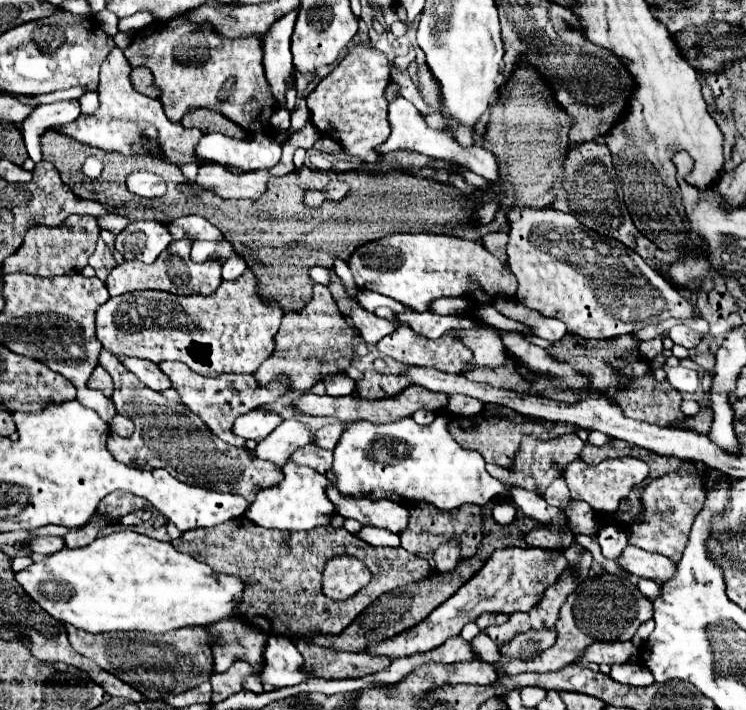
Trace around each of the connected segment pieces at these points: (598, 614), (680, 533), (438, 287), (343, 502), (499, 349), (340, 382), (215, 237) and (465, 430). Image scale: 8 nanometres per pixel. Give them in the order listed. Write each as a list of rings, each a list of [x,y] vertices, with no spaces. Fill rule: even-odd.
[[[602,573],[596,577],[588,577],[582,581],[574,593],[568,595],[566,603],[560,609],[560,617],[556,621],[556,643],[540,651],[538,655],[530,659],[518,659],[500,655],[500,661],[492,663],[496,671],[516,675],[516,673],[546,673],[546,671],[558,671],[564,665],[574,663],[580,657],[580,651],[594,643],[594,641],[630,641],[636,633],[636,629],[652,617],[652,601],[648,601],[636,587],[634,577],[618,577],[610,573]]]
[[[682,461],[678,471],[672,471],[664,477],[658,477],[650,481],[642,491],[642,511],[640,517],[630,525],[626,531],[628,541],[636,547],[642,547],[646,551],[654,551],[660,555],[670,557],[672,561],[680,561],[680,555],[686,547],[688,533],[692,527],[692,519],[704,505],[706,497],[706,475],[700,473],[706,471],[704,463],[696,461]]]
[[[394,233],[394,235],[386,235],[382,239],[360,245],[350,255],[348,267],[354,275],[356,285],[364,285],[364,289],[368,289],[368,291],[376,291],[376,293],[382,293],[386,297],[392,297],[392,299],[412,307],[418,313],[426,311],[428,303],[432,299],[438,299],[438,297],[444,297],[444,295],[466,297],[466,289],[468,289],[470,279],[478,279],[480,285],[484,287],[484,291],[488,291],[492,299],[496,299],[496,297],[512,299],[514,293],[516,293],[516,277],[512,275],[512,271],[502,261],[492,257],[480,243],[470,241],[470,239],[460,239],[460,237],[454,237],[454,235],[434,235],[434,233]]]
[[[328,487],[328,497],[332,499],[332,503],[336,503],[340,515],[348,519],[356,519],[366,527],[378,527],[392,533],[402,533],[408,527],[410,511],[404,503],[390,499],[380,499],[380,501],[344,499],[334,487]]]
[[[458,331],[458,337],[474,351],[474,359],[464,369],[472,367],[500,367],[506,357],[506,349],[500,337],[492,331]]]
[[[334,373],[328,375],[328,379],[324,379],[324,387],[330,396],[346,396],[354,391],[355,381],[346,373]]]
[[[186,215],[186,217],[180,217],[176,221],[172,221],[168,225],[170,233],[174,239],[180,239],[180,237],[190,237],[194,241],[198,239],[206,239],[206,241],[222,241],[224,237],[220,235],[220,231],[208,223],[204,217],[198,217],[198,215]]]
[[[482,411],[474,417],[466,417],[466,419],[454,419],[450,423],[450,433],[454,435],[454,439],[464,447],[464,449],[474,449],[474,451],[480,451],[480,455],[486,459],[486,463],[496,463],[496,465],[502,465],[502,467],[508,467],[510,465],[510,459],[514,457],[516,449],[518,449],[518,443],[520,443],[520,437],[524,433],[532,433],[532,435],[538,435],[542,439],[548,439],[548,437],[554,437],[554,435],[562,435],[562,433],[574,433],[574,425],[570,423],[558,423],[556,429],[552,431],[546,431],[540,423],[522,423],[522,425],[516,425],[516,423],[510,423],[506,419],[500,419],[496,417],[492,411]]]

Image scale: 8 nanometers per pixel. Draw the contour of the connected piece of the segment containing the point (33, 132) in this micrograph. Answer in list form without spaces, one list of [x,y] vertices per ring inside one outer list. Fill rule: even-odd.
[[[70,99],[70,101],[56,101],[48,105],[38,105],[32,115],[28,115],[22,123],[22,137],[28,149],[28,155],[34,163],[42,159],[40,151],[40,137],[48,127],[54,125],[64,125],[72,123],[80,115],[80,101]]]

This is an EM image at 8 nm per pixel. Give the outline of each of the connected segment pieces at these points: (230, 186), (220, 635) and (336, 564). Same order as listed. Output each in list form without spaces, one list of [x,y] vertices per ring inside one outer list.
[[[202,165],[194,185],[214,189],[223,199],[258,199],[266,191],[268,177],[270,171],[254,171],[234,177],[220,165]]]
[[[220,619],[220,623],[212,623],[212,627],[206,627],[206,631],[212,635],[216,671],[226,671],[236,659],[246,659],[254,665],[254,669],[260,667],[262,651],[268,639],[262,631],[242,623],[240,619]]]
[[[342,555],[330,559],[324,569],[324,583],[322,591],[330,599],[348,599],[366,587],[370,581],[370,571],[364,567],[362,561]]]

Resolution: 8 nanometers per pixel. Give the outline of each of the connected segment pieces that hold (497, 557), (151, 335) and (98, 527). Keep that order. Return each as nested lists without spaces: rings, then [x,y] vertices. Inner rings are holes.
[[[504,547],[500,551],[494,551],[484,567],[472,579],[468,579],[448,601],[436,607],[422,623],[388,641],[370,643],[368,653],[388,655],[396,659],[432,651],[440,647],[446,639],[456,637],[466,623],[476,621],[484,611],[506,615],[512,615],[516,611],[530,611],[532,607],[538,607],[538,603],[544,599],[546,589],[560,579],[566,567],[568,561],[564,557],[564,551],[544,551],[536,547]]]
[[[244,271],[236,281],[222,281],[212,295],[178,297],[166,291],[132,291],[128,295],[108,299],[96,311],[96,335],[98,341],[110,353],[122,353],[128,357],[160,361],[182,361],[192,371],[216,377],[220,373],[254,373],[262,361],[274,351],[274,335],[278,331],[282,311],[274,301],[264,301],[258,291],[258,279],[252,271]]]
[[[100,515],[100,517],[96,517],[94,521],[88,521],[86,525],[82,525],[80,529],[74,529],[74,531],[70,531],[64,539],[66,539],[66,547],[84,547],[84,545],[88,545],[88,543],[92,543],[96,537],[98,537],[98,533],[104,529],[104,527],[108,527],[110,525],[110,519],[106,519],[104,515]]]

